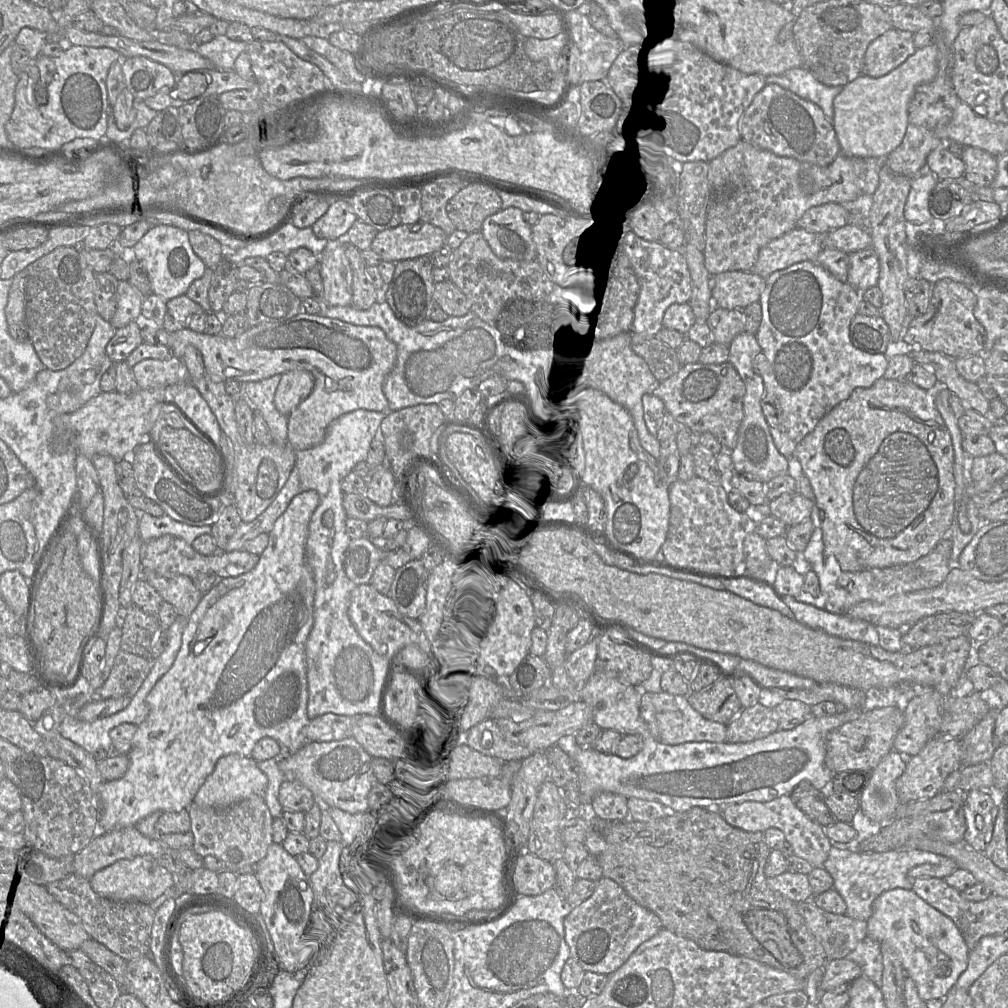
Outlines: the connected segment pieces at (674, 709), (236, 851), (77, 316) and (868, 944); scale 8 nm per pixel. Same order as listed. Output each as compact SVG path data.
M660 691L653 694L652 703L662 743L726 741L727 725L704 718L689 704L687 696Z
M251 795L227 808L201 807L192 801L188 812L194 836L192 849L201 857L213 855L221 859L225 862L225 869L229 871L254 871L255 865L266 856L269 846L273 843L273 817L263 796Z
M78 246L57 247L22 271L28 338L46 368L62 370L82 355L95 327L98 314L94 302L95 272L81 255Z
M870 937L864 938L845 958L857 963L862 970L862 976L872 981L880 989L883 961L878 941Z

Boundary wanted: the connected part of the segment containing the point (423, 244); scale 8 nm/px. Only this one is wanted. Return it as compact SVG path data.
M419 220L379 231L371 248L383 261L397 262L431 255L446 243L447 237L441 228Z

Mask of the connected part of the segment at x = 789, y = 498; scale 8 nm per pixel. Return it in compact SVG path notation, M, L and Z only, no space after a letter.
M798 491L784 493L767 503L770 514L785 522L787 526L798 524L811 517L814 507L814 502Z

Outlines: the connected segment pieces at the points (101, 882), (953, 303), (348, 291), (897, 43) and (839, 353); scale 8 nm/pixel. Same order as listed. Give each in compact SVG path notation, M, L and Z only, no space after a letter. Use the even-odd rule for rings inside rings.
M150 855L121 859L110 866L97 871L91 878L92 889L102 897L114 901L139 901L151 903L165 891L172 888L172 874L164 868L160 861Z
M951 279L937 281L933 284L927 312L912 319L904 336L905 342L913 348L942 353L952 360L984 355L986 330L974 315L976 304L977 296L967 285Z
M328 240L319 255L323 280L321 300L330 306L349 306L353 296L353 274L344 240Z
M891 28L873 40L865 52L861 74L878 78L897 68L916 51L913 35L909 31Z
M803 261L775 271L765 278L759 303L762 318L756 332L761 352L753 360L754 371L762 377L765 394L761 407L774 444L786 458L792 458L797 444L817 423L857 387L869 388L882 378L889 359L884 353L870 354L856 348L850 339L850 324L859 313L861 293L835 278L816 261Z

